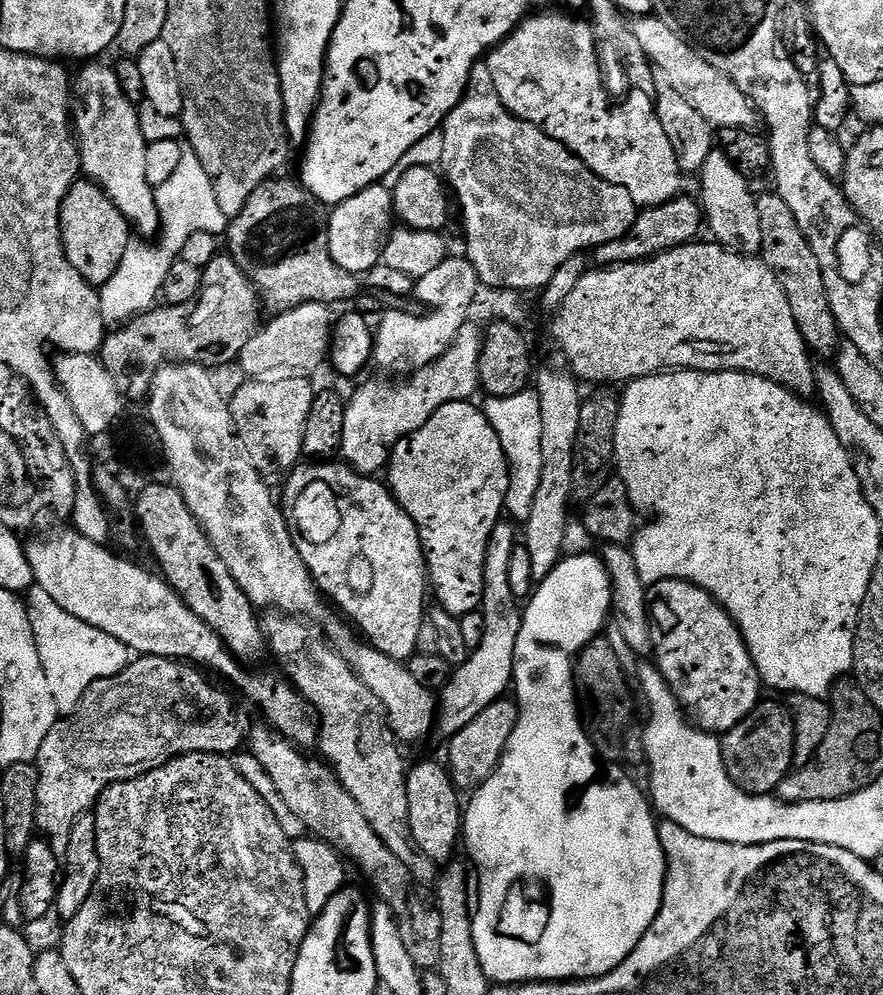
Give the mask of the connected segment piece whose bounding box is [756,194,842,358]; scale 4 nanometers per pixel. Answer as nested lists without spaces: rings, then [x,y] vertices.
[[[757,195],[756,206],[758,226],[762,226],[762,246],[759,255],[766,267],[779,278],[782,290],[790,302],[790,310],[794,310],[794,322],[798,322],[802,338],[817,357],[835,357],[836,350],[842,343],[840,327],[836,325],[834,314],[830,310],[826,282],[822,282],[822,266],[818,266],[814,250],[810,250],[806,234],[802,234],[798,222],[794,222],[790,206],[786,206],[786,202],[782,202],[780,196]]]

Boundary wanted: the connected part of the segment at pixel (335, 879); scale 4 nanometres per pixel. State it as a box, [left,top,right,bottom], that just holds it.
[235,752,345,914]

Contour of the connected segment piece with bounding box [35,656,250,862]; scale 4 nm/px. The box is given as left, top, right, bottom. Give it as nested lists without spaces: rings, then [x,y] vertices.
[[[140,656],[117,676],[94,682],[94,686],[86,690],[79,706],[69,716],[57,719],[50,734],[46,734],[46,742],[42,742],[42,750],[35,763],[40,772],[36,827],[61,862],[66,858],[66,850],[70,846],[74,822],[95,809],[100,795],[111,784],[133,780],[150,770],[158,770],[177,756],[195,752],[228,756],[239,753],[245,747],[250,736],[247,714],[232,701],[230,693],[215,688],[203,674],[199,667],[183,660]]]

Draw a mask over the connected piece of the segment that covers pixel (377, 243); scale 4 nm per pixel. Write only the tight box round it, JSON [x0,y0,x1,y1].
[328,184,394,276]

